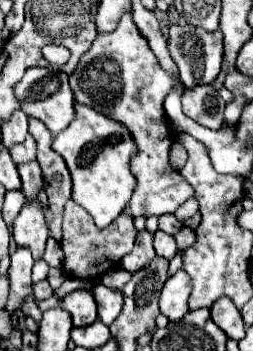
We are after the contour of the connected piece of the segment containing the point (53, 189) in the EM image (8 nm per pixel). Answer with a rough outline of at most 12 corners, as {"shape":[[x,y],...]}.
{"shape":[[29,119],[43,169],[51,235],[61,237],[65,201],[71,199],[71,175],[51,149],[53,135],[39,119]]}

